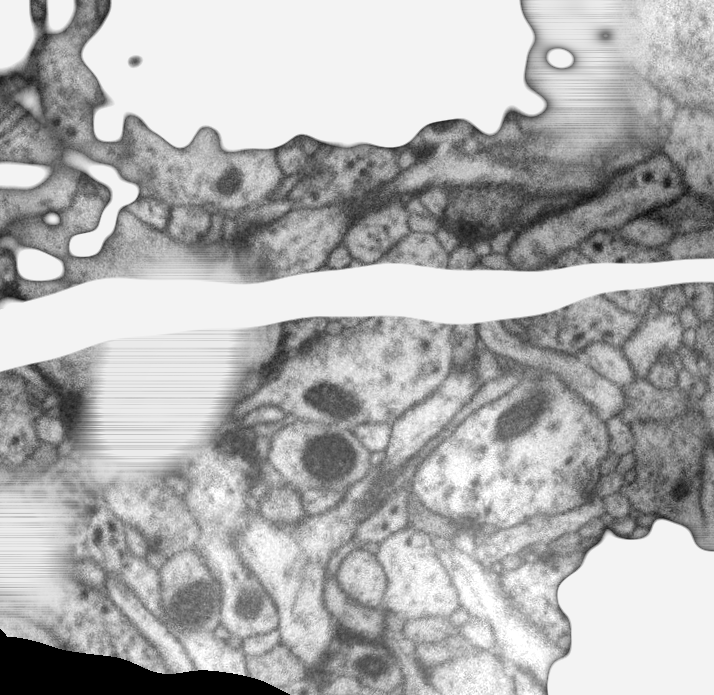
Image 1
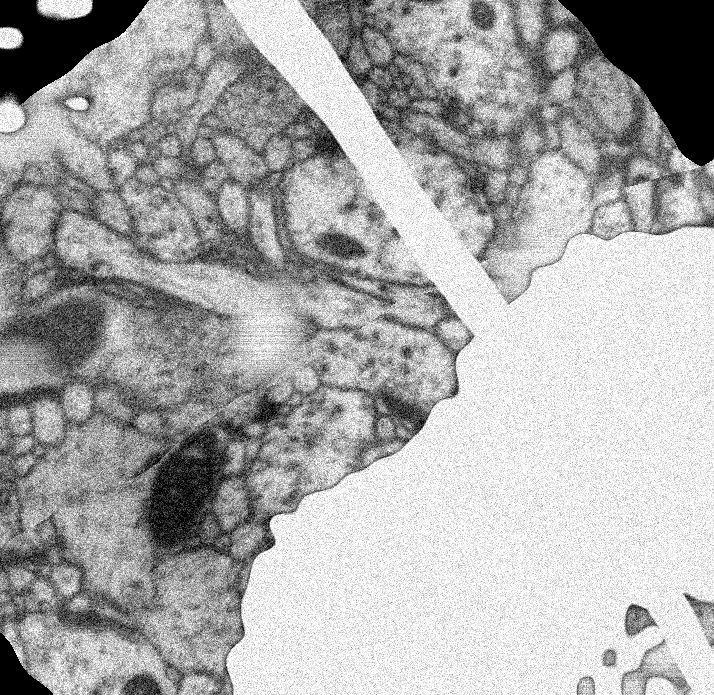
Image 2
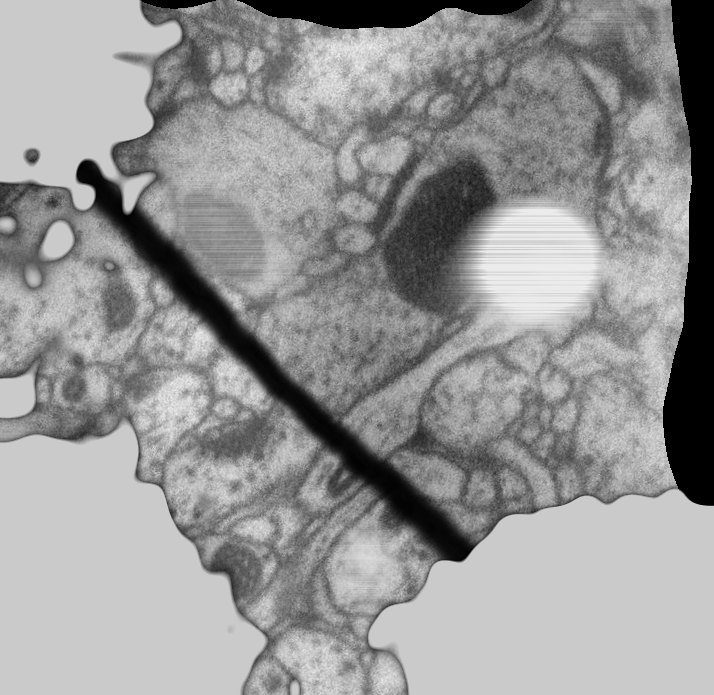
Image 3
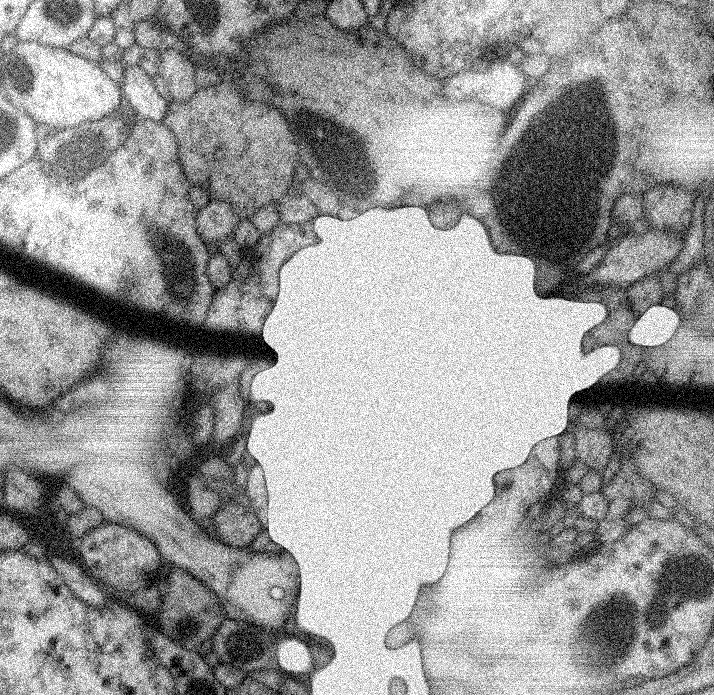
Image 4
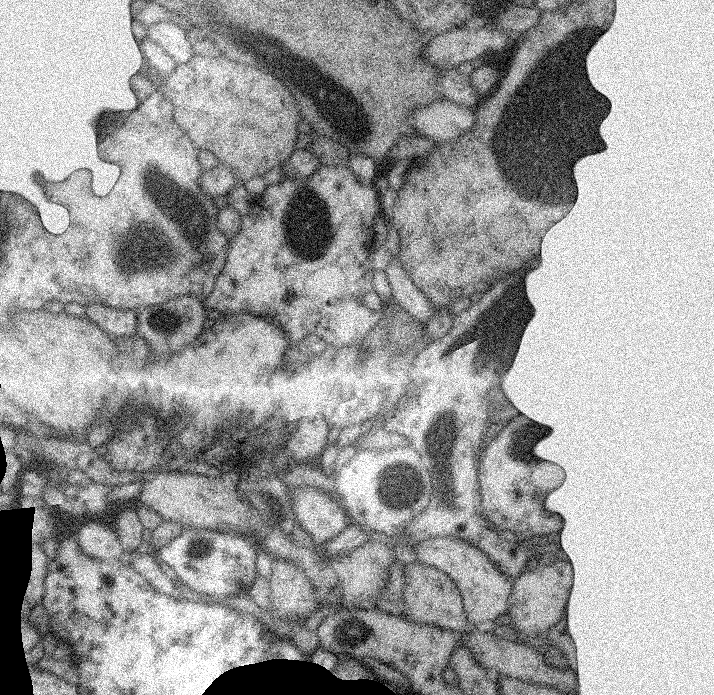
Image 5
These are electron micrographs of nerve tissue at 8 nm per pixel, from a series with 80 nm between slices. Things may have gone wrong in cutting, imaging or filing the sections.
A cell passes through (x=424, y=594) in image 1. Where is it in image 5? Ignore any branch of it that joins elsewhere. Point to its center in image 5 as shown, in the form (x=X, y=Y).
(x=486, y=591)

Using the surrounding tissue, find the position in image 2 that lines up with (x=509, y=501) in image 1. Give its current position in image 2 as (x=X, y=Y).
(x=434, y=175)

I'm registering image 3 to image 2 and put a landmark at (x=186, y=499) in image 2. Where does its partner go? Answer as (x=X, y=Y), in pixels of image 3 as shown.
(x=221, y=253)

